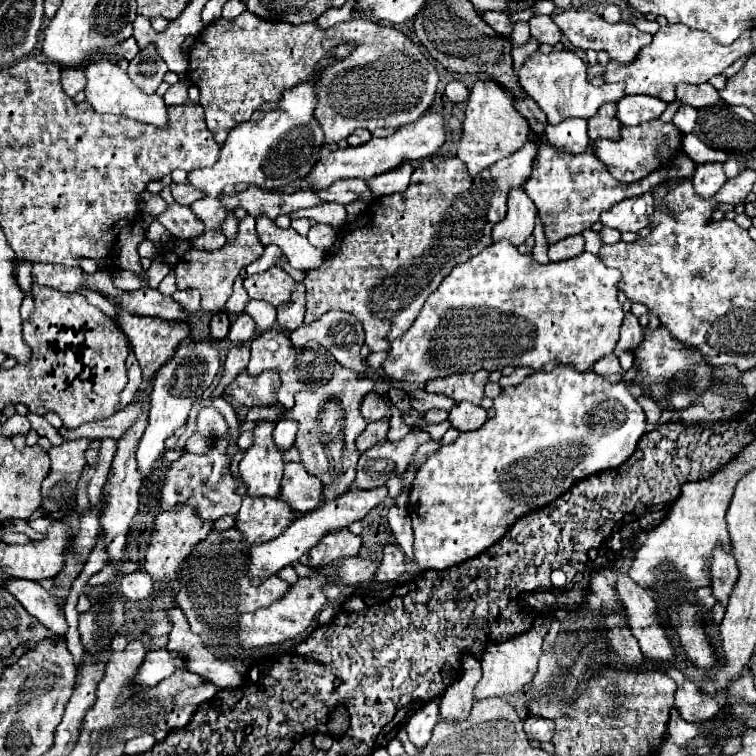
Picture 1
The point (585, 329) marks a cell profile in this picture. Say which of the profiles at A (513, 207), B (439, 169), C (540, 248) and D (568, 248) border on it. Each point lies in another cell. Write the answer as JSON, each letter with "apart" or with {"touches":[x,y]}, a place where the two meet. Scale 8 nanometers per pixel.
{"A":{"touches":[507,241]},"B":{"touches":[434,291]},"C":{"touches":[538,261]},"D":{"touches":[567,258]}}

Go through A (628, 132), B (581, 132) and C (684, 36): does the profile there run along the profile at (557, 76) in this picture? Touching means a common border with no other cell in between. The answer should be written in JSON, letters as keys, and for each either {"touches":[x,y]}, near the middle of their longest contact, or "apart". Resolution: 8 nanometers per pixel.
{"A":"apart","B":{"touches":[567,118]},"C":{"touches":[617,82]}}

